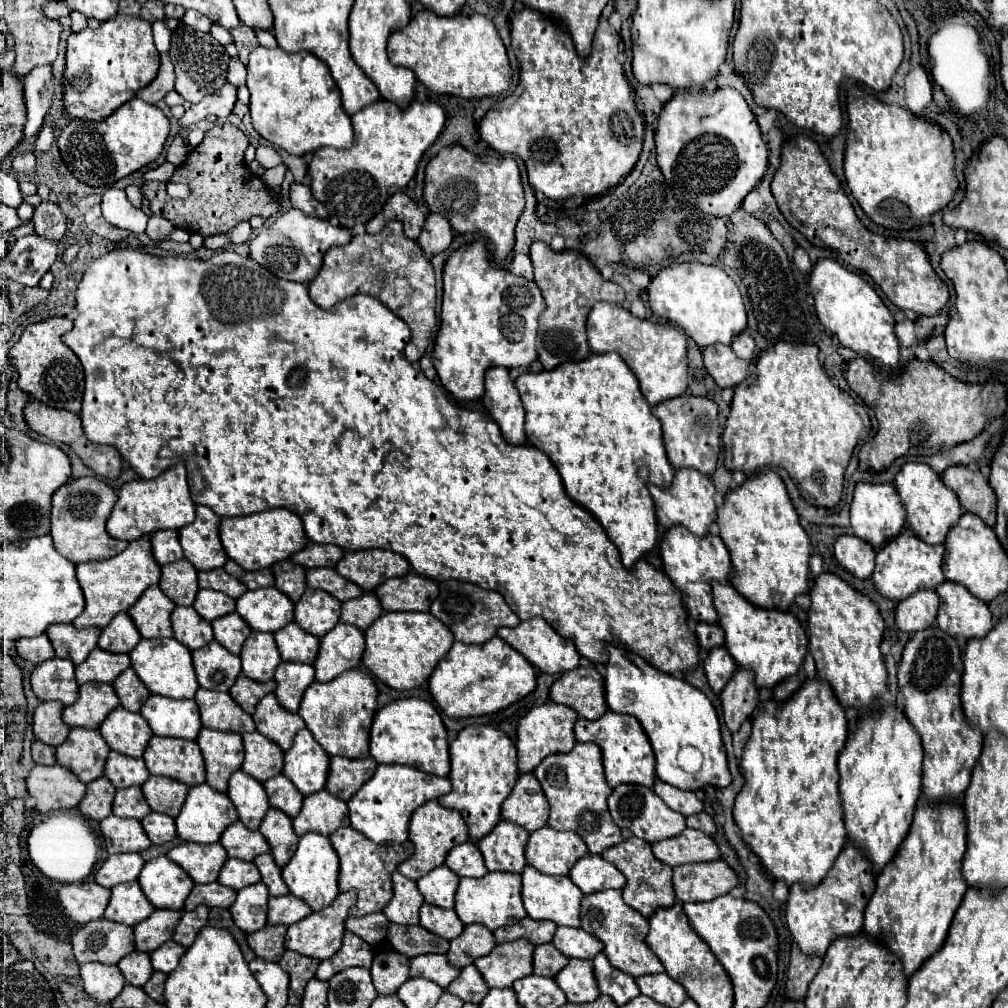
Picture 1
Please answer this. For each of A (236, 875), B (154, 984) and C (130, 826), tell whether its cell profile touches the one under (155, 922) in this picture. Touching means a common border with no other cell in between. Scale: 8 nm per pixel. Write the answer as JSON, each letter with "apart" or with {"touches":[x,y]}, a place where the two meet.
{"A":"apart","B":"apart","C":"apart"}

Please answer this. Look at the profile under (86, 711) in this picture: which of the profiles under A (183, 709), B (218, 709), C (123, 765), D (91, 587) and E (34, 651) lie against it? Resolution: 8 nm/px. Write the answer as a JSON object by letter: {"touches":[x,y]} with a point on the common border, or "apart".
{"A":"apart","B":"apart","C":"apart","D":"apart","E":"apart"}

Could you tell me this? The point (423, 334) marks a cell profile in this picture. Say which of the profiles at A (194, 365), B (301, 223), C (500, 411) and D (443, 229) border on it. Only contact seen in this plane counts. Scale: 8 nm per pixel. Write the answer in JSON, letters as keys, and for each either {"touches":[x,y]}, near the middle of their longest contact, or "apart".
{"A":{"touches":[382,304]},"B":{"touches":[324,255]},"C":"apart","D":{"touches":[422,249]}}

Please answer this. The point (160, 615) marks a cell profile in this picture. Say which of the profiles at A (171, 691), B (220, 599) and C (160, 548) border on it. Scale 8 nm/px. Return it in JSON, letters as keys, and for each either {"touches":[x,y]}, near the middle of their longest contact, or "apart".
{"A":{"touches":[157,637]},"B":"apart","C":"apart"}

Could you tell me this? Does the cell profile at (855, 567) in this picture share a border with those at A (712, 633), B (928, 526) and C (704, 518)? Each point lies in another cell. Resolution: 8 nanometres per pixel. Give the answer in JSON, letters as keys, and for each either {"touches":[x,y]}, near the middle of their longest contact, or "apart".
{"A":"apart","B":"apart","C":"apart"}

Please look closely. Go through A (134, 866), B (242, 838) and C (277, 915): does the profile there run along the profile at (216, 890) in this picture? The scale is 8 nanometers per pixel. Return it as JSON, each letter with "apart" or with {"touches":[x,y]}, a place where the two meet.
{"A":"apart","B":"apart","C":"apart"}

